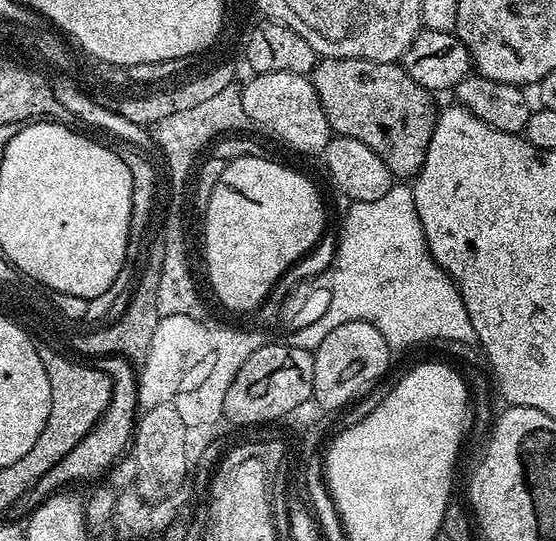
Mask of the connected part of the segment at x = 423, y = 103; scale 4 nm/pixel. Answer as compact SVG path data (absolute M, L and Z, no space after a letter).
M325 57L317 60L310 80L335 136L366 143L386 163L393 178L415 178L424 166L428 144L434 135L438 105L432 102L433 94L419 86L402 64L357 57Z

